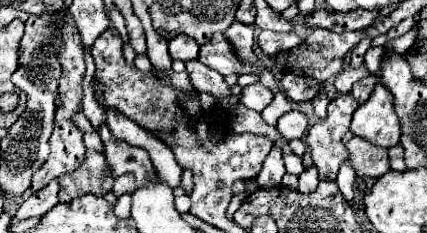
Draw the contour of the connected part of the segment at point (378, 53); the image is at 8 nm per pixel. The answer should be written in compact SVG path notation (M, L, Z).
M377 46L377 48L369 48L367 54L365 54L365 66L371 74L375 74L379 70L379 64L381 64L381 56L385 54L383 46Z

